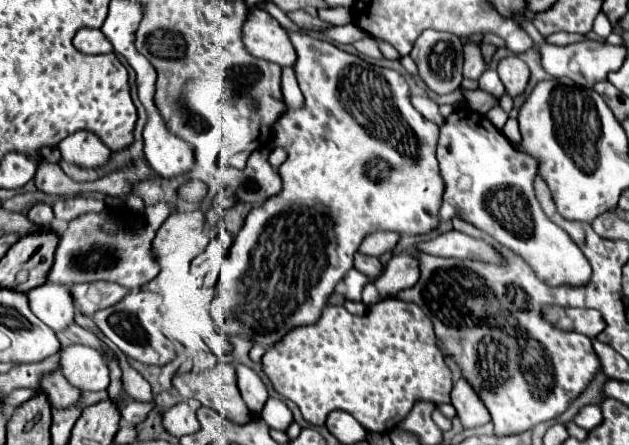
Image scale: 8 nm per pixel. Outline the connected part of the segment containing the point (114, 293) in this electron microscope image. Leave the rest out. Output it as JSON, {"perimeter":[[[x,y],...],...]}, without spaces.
{"perimeter":[[[92,281],[92,283],[80,283],[72,287],[72,295],[76,299],[76,307],[84,315],[94,315],[100,309],[112,307],[118,301],[128,295],[130,289],[124,289],[122,285],[110,283],[110,281]]]}

